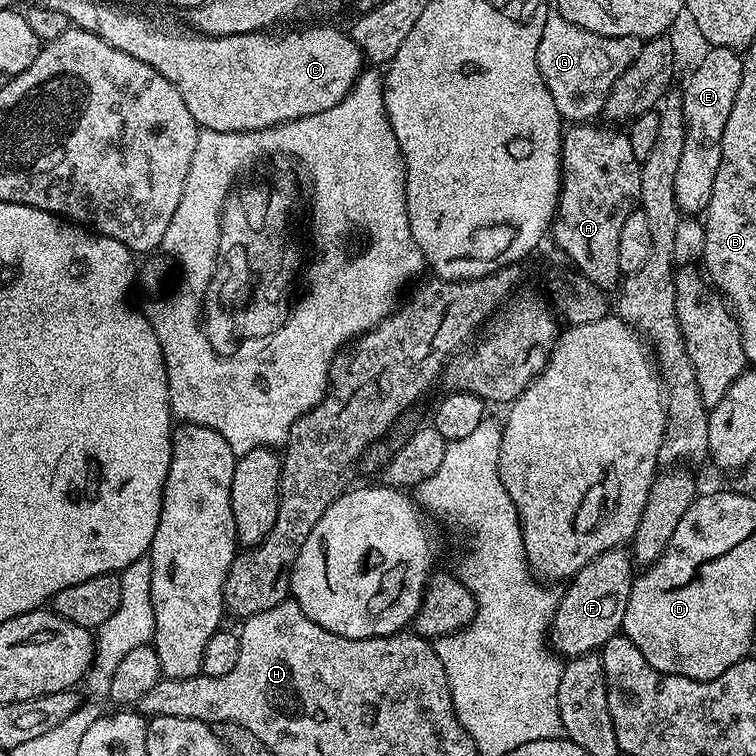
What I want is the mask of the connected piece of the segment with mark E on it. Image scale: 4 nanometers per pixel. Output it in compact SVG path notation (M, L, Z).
M709 47L707 51L682 87L686 140L682 142L682 158L674 174L674 198L684 214L700 214L708 207L718 162L722 162L722 130L726 130L726 118L730 118L738 86L742 86L741 53L735 48Z

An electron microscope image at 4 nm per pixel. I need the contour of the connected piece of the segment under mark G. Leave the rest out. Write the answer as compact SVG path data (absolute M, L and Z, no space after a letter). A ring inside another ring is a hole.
M552 10L544 16L544 25L540 28L540 41L536 57L538 70L542 74L542 82L546 82L546 90L550 90L550 98L554 98L554 106L558 106L558 114L568 122L592 122L596 115L604 112L604 103L618 78L638 58L641 41L634 36L595 36L584 28L571 24L558 10Z

